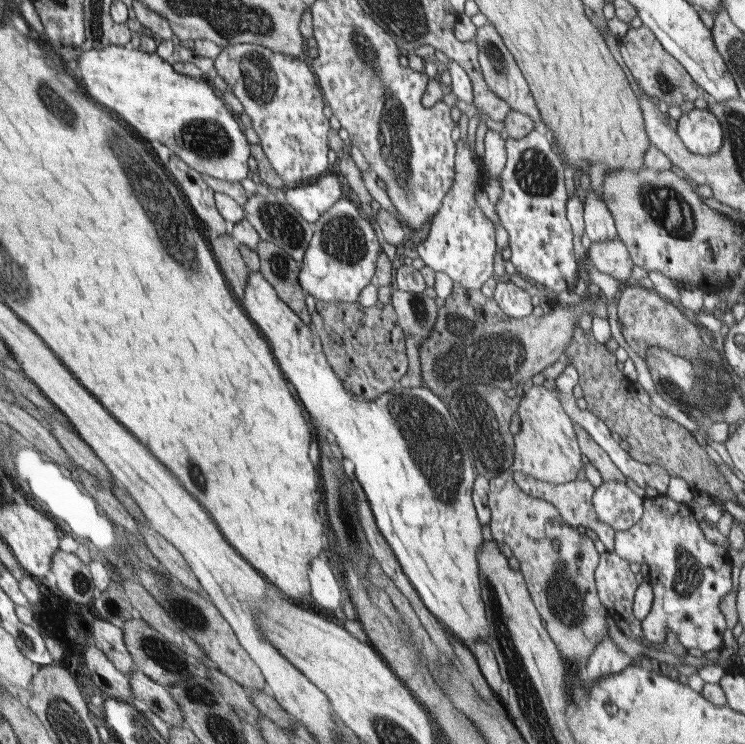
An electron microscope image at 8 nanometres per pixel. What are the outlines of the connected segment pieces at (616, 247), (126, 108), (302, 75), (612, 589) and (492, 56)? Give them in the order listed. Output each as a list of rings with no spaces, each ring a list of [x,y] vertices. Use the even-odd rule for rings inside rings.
[[[618,235],[614,240],[592,242],[588,248],[588,260],[598,272],[609,274],[618,281],[628,279],[634,266],[629,249]]]
[[[108,45],[100,50],[83,49],[78,56],[78,68],[83,78],[84,90],[102,106],[124,118],[137,134],[167,146],[172,155],[178,156],[189,168],[216,179],[242,181],[248,174],[250,152],[238,146],[248,146],[232,110],[212,92],[209,78],[192,78],[178,73],[171,61],[164,61],[157,53],[150,54],[140,49],[128,50],[122,45]]]
[[[244,43],[225,47],[214,59],[214,68],[244,106],[262,150],[286,187],[326,173],[330,124],[324,116],[324,94],[308,62],[290,54],[274,54],[265,45]]]
[[[615,550],[602,553],[601,566],[596,570],[597,590],[600,592],[602,604],[609,612],[610,618],[614,620],[616,626],[626,637],[638,641],[638,637],[643,638],[641,630],[641,621],[637,620],[633,614],[632,606],[634,603],[634,592],[640,583],[639,575],[636,575],[630,569],[630,562],[620,558]]]
[[[487,22],[484,26],[477,28],[475,40],[478,48],[481,49],[480,53],[478,53],[478,60],[481,62],[482,74],[484,74],[488,88],[498,98],[508,102],[512,106],[512,110],[530,116],[534,120],[534,129],[536,131],[548,133],[548,128],[542,122],[540,109],[532,96],[529,84],[526,82],[512,53],[508,50],[504,41],[502,41],[501,33],[498,32],[492,23]]]

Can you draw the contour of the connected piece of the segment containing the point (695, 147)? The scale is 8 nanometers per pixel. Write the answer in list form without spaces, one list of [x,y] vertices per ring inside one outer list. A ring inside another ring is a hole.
[[[709,109],[682,113],[676,128],[685,149],[696,155],[712,155],[721,148],[722,126]]]

